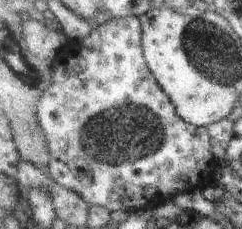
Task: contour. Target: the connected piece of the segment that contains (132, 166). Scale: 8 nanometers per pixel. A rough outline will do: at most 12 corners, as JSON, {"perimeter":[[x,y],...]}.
{"perimeter":[[141,17],[54,61],[50,174],[90,206],[219,184],[210,126],[153,73]]}

